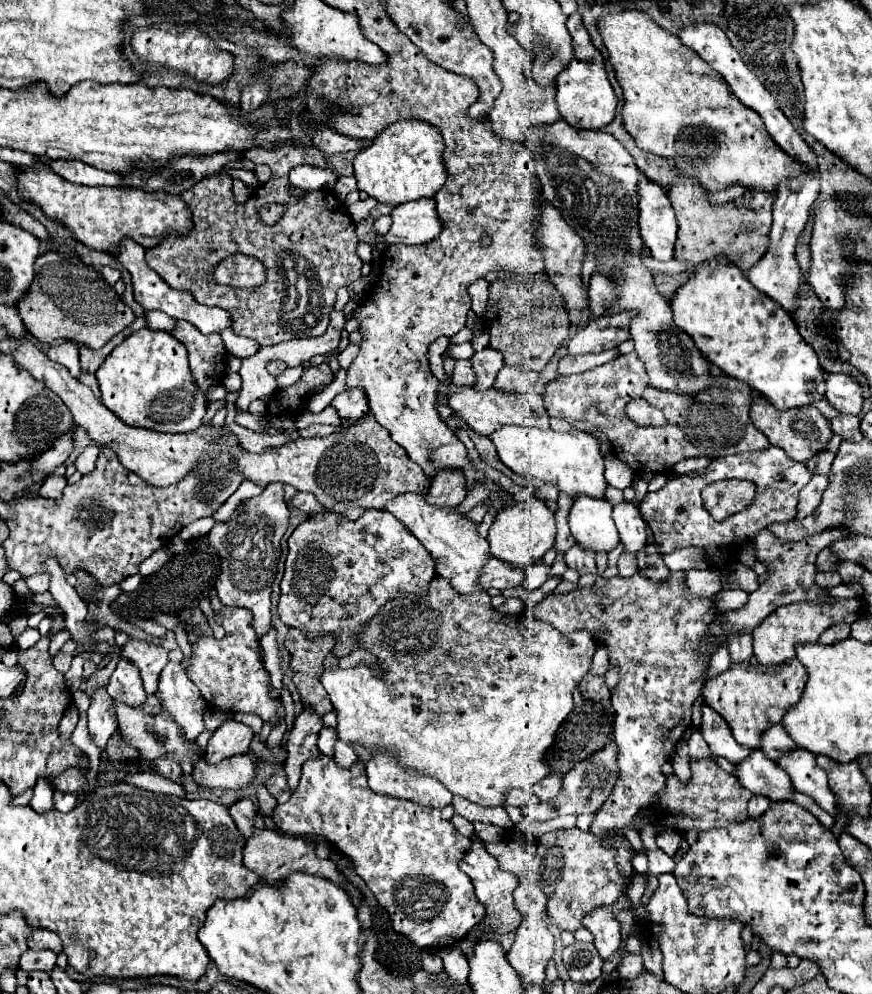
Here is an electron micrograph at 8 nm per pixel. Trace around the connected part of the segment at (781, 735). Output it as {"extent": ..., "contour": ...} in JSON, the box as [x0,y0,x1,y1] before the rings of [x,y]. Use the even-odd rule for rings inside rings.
{"extent":[762,724,798,760],"contour":[[[776,724],[774,728],[770,728],[770,730],[766,730],[766,738],[762,738],[762,752],[770,758],[770,760],[778,760],[782,754],[786,754],[786,752],[790,752],[790,750],[796,750],[798,746],[796,746],[796,742],[788,736],[788,732],[780,726],[780,724]]]}

